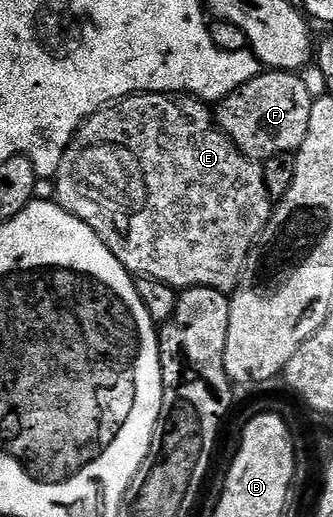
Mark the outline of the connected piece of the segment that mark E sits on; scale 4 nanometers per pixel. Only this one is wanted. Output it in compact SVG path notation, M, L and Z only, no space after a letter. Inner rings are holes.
M135 93L132 97L125 97L122 101L106 105L98 113L91 115L77 130L73 142L67 147L63 155L63 163L59 163L55 182L57 204L62 205L83 223L87 223L87 227L91 227L91 231L95 231L95 235L103 239L111 255L115 255L115 259L123 263L127 272L141 279L170 285L172 289L178 291L205 287L217 289L226 295L232 294L241 278L245 261L257 244L257 236L265 230L267 223L273 218L275 204L274 198L270 197L267 191L262 166L237 150L233 140L217 124L214 110L199 97L175 93Z

